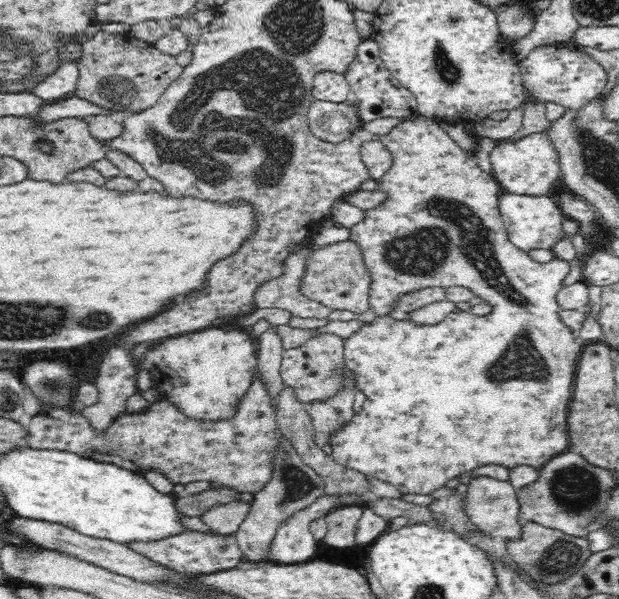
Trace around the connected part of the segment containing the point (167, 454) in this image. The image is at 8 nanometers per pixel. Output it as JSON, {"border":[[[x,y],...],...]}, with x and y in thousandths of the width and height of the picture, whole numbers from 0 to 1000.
{"border":[[[418,629],[409,634],[401,656],[386,666],[376,696],[370,699],[312,699],[299,693],[283,674],[273,668],[255,668],[242,674],[234,684],[225,688],[200,688],[183,699],[170,716],[153,716],[145,703],[132,691],[124,678],[108,679],[110,703],[102,703],[79,693],[61,688],[55,694],[40,698],[40,730],[34,733],[34,743],[58,746],[60,750],[100,750],[116,753],[124,760],[139,761],[144,766],[163,773],[181,773],[215,790],[233,793],[237,786],[254,786],[270,798],[286,818],[309,803],[336,803],[357,806],[384,821],[415,823],[425,810],[435,803],[435,793],[441,786],[441,753],[451,740],[452,713],[447,706],[446,683],[438,674],[438,666],[426,649]]]}

